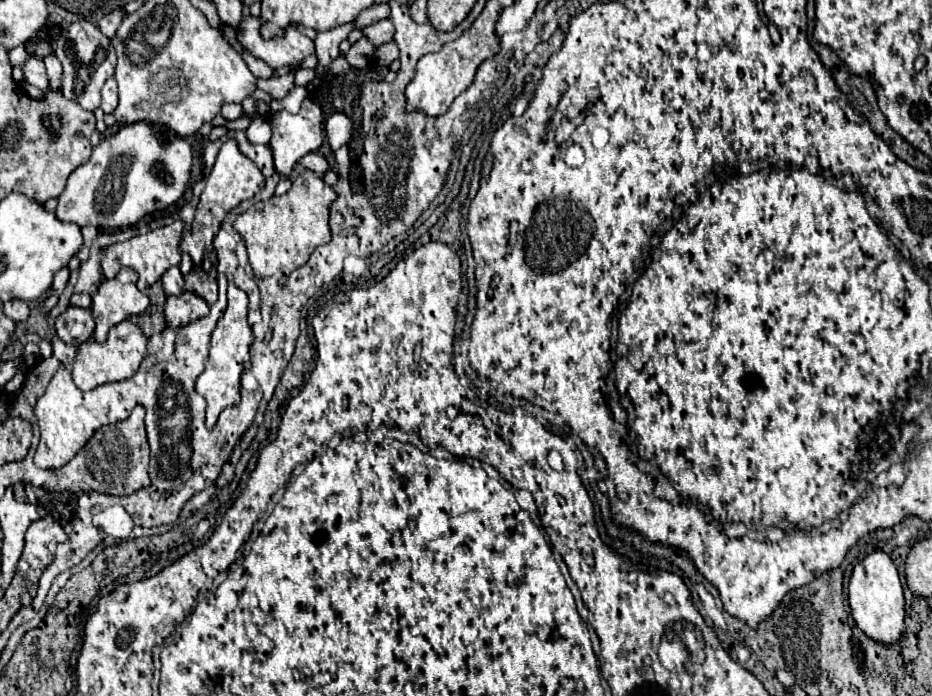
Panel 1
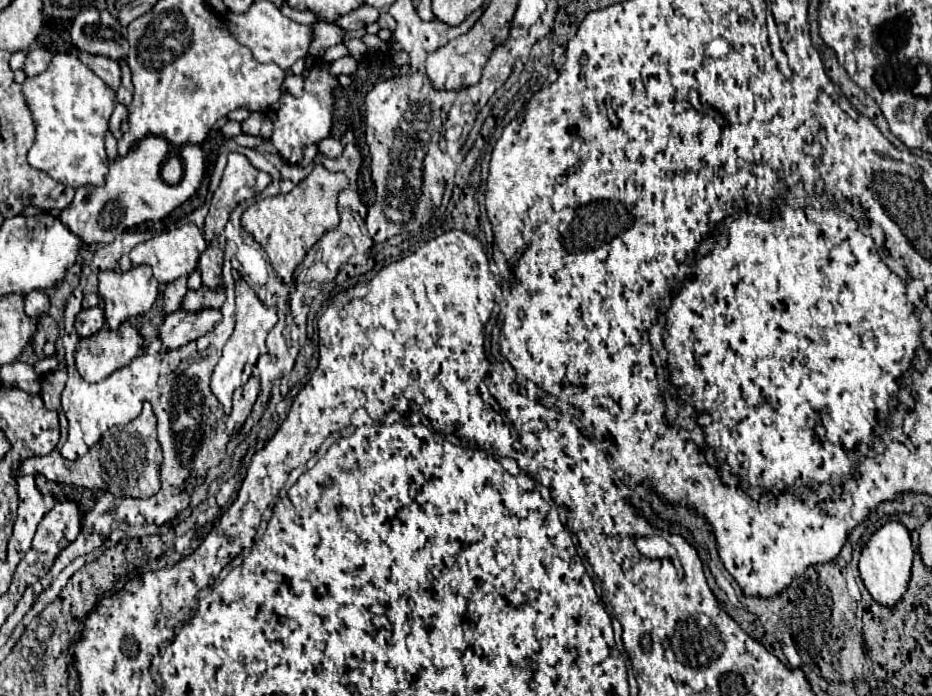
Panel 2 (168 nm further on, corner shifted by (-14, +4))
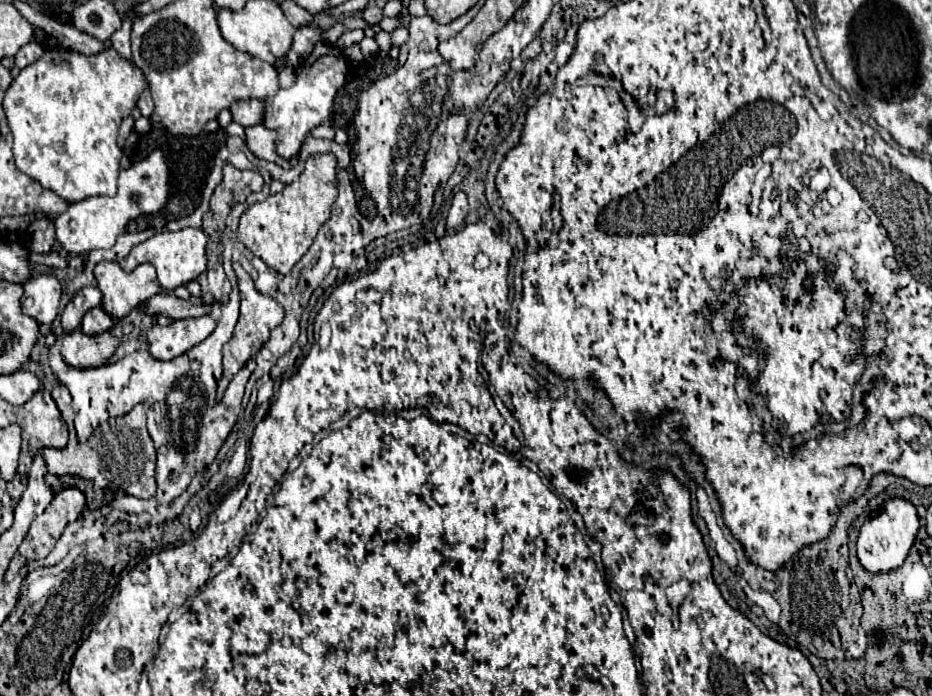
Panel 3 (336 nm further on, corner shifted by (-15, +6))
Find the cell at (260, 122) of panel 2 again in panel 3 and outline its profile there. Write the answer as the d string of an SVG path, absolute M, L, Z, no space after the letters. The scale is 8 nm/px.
M255 124L245 128L245 134L247 134L247 146L257 158L269 162L281 160L275 152L275 130L267 130L267 126L263 124Z

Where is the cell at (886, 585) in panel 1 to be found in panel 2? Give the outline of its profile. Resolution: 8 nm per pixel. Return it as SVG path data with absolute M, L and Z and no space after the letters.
M886 522L876 532L872 532L860 554L858 570L866 590L874 596L874 600L878 600L884 606L894 606L902 598L910 582L912 556L914 556L914 546L910 542L910 532L902 522Z

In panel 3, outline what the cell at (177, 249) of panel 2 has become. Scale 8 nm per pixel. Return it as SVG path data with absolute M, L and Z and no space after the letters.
M183 228L177 232L161 232L143 244L137 244L125 260L121 260L123 268L133 268L137 264L149 262L157 270L157 280L163 290L175 290L177 286L183 286L191 280L195 280L207 266L207 256L205 256L205 244L207 244L207 234L201 228Z

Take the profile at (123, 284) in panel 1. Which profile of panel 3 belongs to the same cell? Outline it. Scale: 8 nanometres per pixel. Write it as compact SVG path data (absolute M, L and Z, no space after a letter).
M99 262L95 280L103 294L103 310L115 320L125 318L133 308L163 292L151 264L139 264L133 272L125 272L117 262Z

